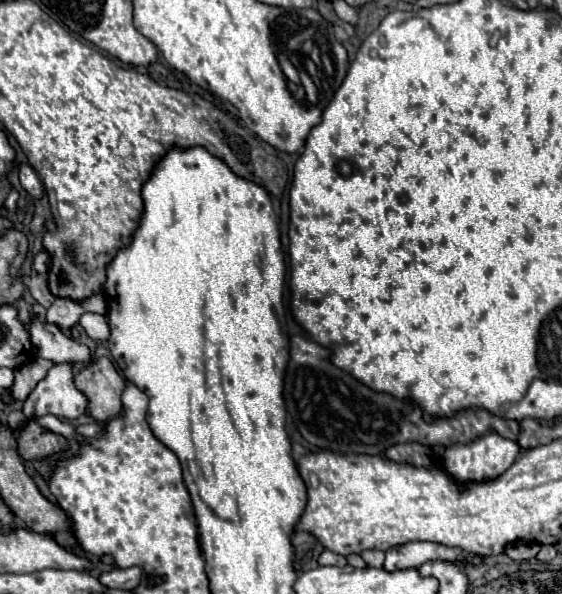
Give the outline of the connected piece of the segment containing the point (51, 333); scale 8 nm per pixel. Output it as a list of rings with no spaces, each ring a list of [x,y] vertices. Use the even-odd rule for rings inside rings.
[[[32,322],[28,332],[30,332],[32,346],[36,348],[36,354],[46,360],[52,360],[56,364],[62,364],[62,362],[90,364],[92,362],[92,354],[88,346],[64,336],[58,326]]]

